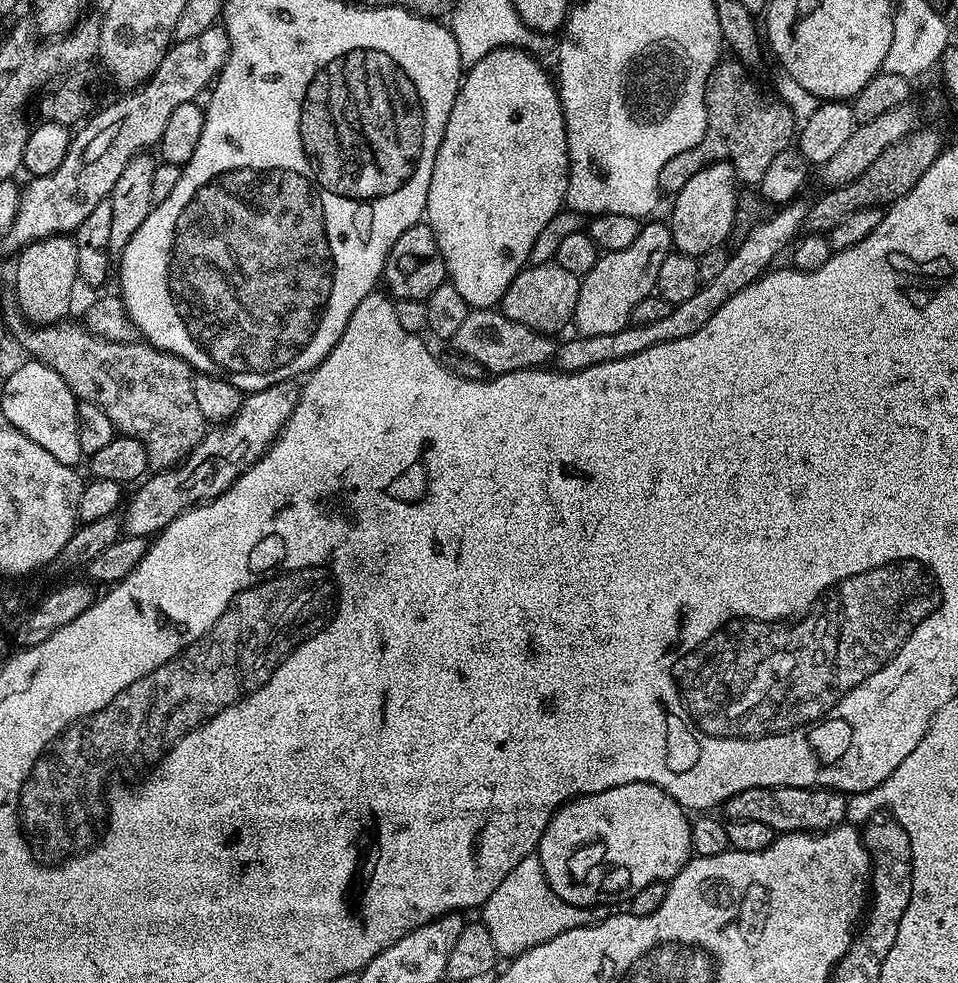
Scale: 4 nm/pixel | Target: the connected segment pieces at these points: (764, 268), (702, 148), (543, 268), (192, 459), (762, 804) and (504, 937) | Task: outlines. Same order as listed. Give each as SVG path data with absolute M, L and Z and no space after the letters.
M776 210L776 213L767 220L761 219L748 232L747 236L739 241L736 252L729 255L726 267L716 275L711 282L703 282L700 289L694 294L694 298L689 298L687 302L677 304L662 318L662 322L650 322L649 324L637 324L624 328L614 334L602 334L601 336L580 336L576 340L568 340L563 345L557 347L554 357L555 371L563 374L565 372L581 372L590 366L598 366L606 362L621 360L627 356L633 356L639 352L645 352L648 348L653 348L656 344L665 344L667 340L681 340L706 326L734 294L746 290L756 280L759 280L765 272L769 271L772 259L783 250L787 249L797 237L798 231L802 224L801 217L787 216L784 210Z
M732 58L721 59L717 64L712 79L708 81L708 130L697 148L678 154L666 162L666 166L662 166L660 187L665 193L680 192L695 172L713 162L730 162L737 177L743 183L744 180L748 183L745 185L759 185L766 172L764 165L770 166L768 160L774 160L776 149L782 151L789 147L788 134L794 130L794 123L784 112L767 115L759 113L757 99L760 92L752 91L752 78L743 80L740 77L744 67Z
M558 263L525 266L517 274L514 282L500 299L498 308L506 318L519 324L530 326L536 332L556 334L559 328L573 323L576 314L576 303L580 293L581 277L570 274L570 270L562 270Z
M295 379L279 380L274 386L247 393L235 418L227 424L209 427L187 460L175 468L153 471L133 496L131 493L128 517L125 515L122 520L123 531L129 536L155 537L188 509L221 496L246 469L263 458L286 426L290 414L294 414L301 390L301 385L296 383Z
M751 788L734 794L722 805L723 815L729 821L745 820L746 822L763 822L772 828L773 833L786 832L827 832L845 823L848 814L848 802L845 793L830 788Z
M539 855L527 856L506 878L502 878L498 890L482 906L482 923L490 930L494 946L501 957L515 958L529 952L534 946L545 944L548 940L566 934L566 930L584 928L587 924L599 924L610 915L607 907L579 908L554 894L544 876Z

